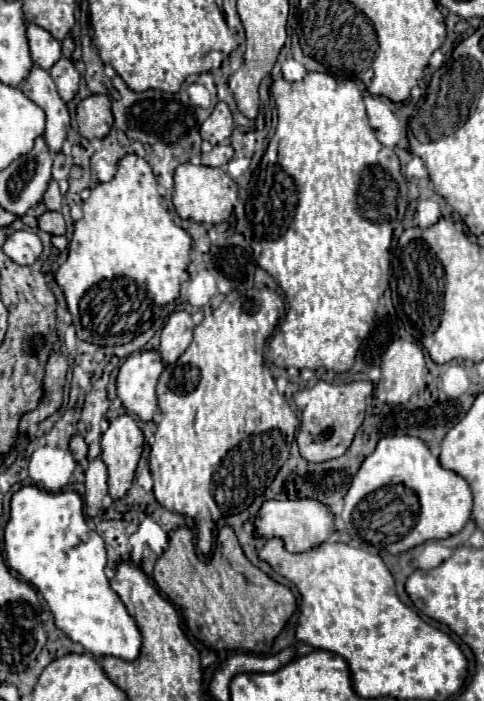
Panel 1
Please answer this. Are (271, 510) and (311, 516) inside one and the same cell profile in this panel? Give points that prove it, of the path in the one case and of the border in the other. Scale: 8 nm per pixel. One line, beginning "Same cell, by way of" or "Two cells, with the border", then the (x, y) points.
Same cell, by way of (291, 504)

